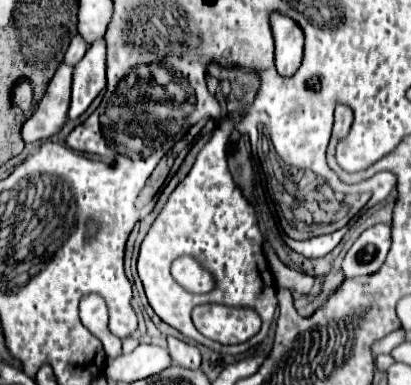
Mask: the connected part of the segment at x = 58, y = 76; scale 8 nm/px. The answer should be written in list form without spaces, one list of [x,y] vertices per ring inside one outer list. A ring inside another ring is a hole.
[[[61,64],[49,82],[45,96],[41,98],[37,110],[21,128],[21,138],[25,144],[51,138],[67,122],[67,108],[71,100],[71,76],[73,66]]]

